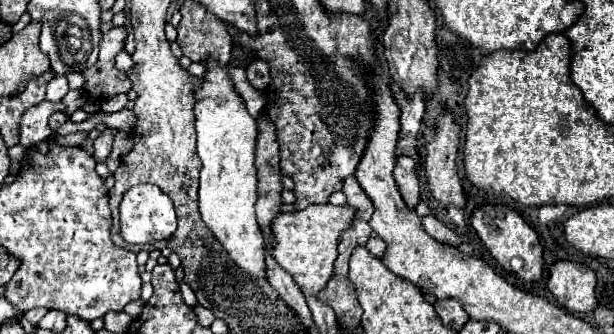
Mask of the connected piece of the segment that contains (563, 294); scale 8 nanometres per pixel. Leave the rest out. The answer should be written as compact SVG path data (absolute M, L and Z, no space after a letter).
M558 260L548 268L548 290L556 302L572 312L590 312L596 308L596 276L594 272L570 260Z

